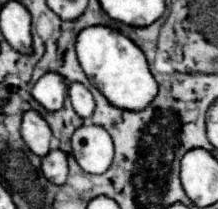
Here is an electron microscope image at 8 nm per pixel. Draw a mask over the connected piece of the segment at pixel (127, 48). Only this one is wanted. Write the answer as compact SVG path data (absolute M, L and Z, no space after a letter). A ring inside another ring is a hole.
M104 25L82 29L76 37L76 53L90 83L116 107L142 111L158 93L158 83L148 69L142 49L116 29Z

